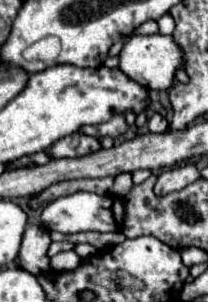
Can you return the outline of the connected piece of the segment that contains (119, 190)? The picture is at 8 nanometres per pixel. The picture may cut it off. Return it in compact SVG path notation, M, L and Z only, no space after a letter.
M119 174L115 178L115 186L113 186L113 194L119 196L119 198L125 198L133 188L133 182L131 182L131 174Z

